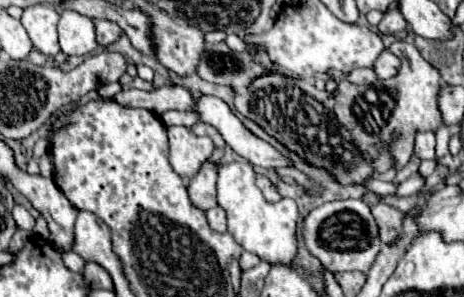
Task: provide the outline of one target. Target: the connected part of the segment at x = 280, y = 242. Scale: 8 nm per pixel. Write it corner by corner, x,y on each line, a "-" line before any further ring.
233,162
219,168
217,202
227,212
227,230
243,246
243,250
259,256
269,264
283,264
293,268
297,256
297,204
291,198
267,202
255,186
255,172
249,164

